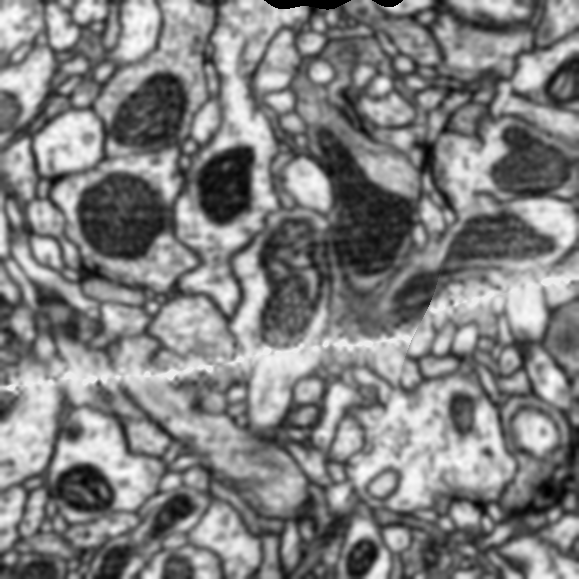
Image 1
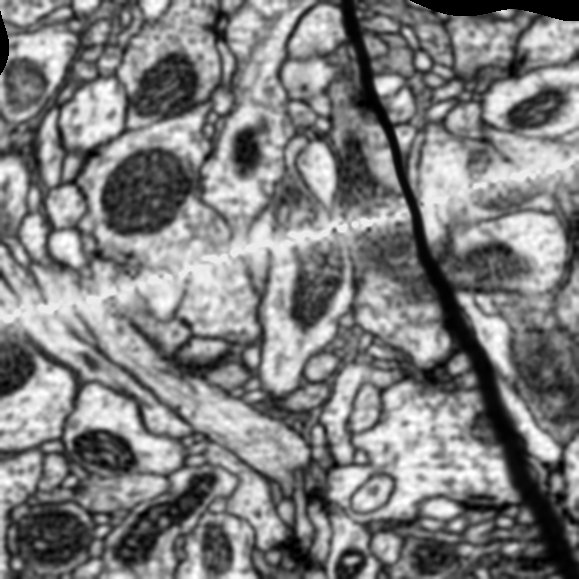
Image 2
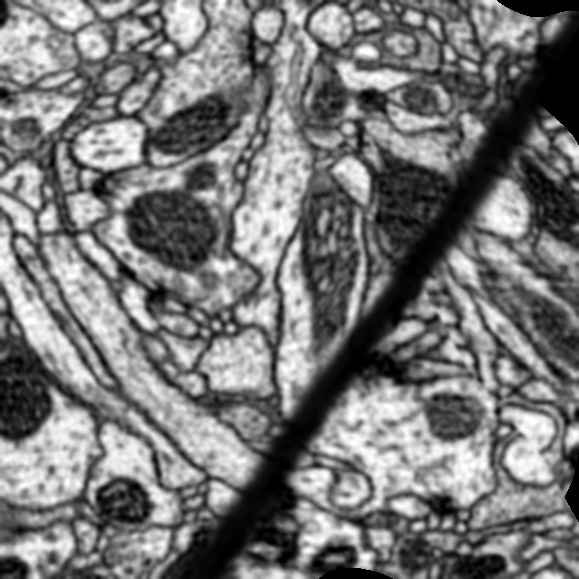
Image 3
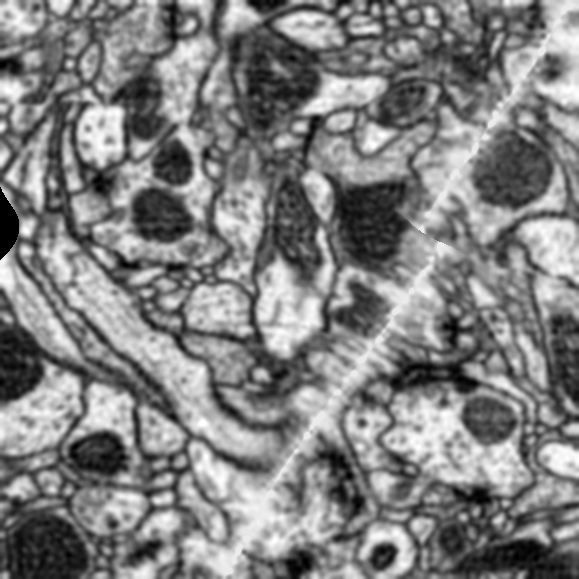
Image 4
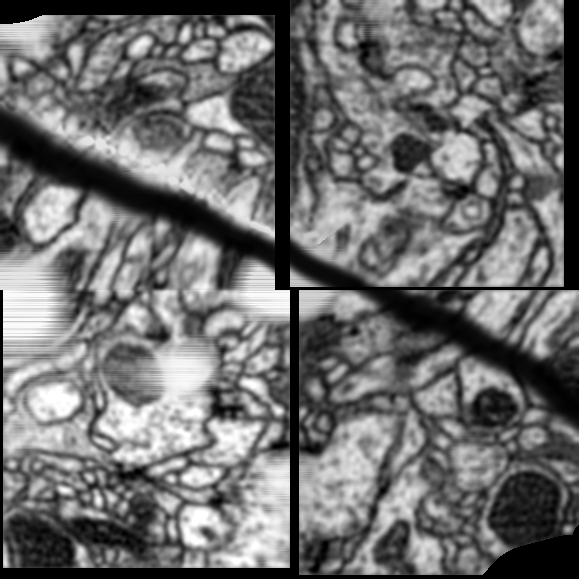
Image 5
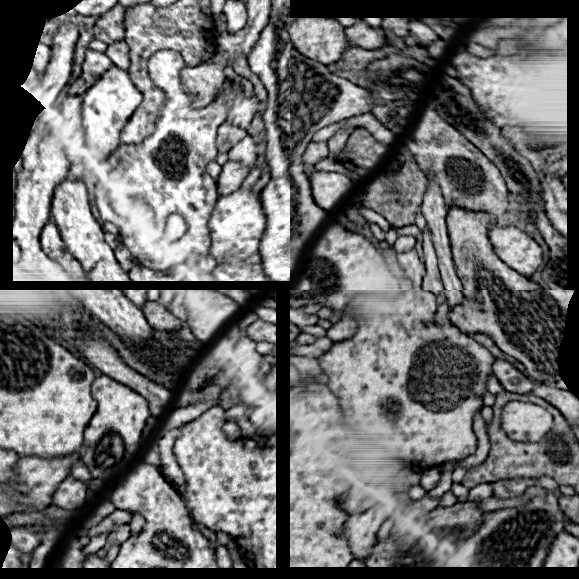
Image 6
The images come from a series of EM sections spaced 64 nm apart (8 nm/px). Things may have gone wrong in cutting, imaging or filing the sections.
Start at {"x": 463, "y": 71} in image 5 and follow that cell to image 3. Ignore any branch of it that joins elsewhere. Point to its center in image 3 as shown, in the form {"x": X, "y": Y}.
{"x": 134, "y": 97}

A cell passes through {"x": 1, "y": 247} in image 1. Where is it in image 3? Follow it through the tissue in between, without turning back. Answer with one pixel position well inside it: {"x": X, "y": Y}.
{"x": 22, "y": 182}

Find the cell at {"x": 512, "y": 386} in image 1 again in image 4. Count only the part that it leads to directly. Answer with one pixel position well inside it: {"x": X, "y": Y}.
{"x": 576, "y": 428}

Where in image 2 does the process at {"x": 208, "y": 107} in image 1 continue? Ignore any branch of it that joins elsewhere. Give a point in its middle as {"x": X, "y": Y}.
{"x": 223, "y": 103}

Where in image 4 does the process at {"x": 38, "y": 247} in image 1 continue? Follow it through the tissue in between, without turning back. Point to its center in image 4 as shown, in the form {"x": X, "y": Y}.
{"x": 110, "y": 260}

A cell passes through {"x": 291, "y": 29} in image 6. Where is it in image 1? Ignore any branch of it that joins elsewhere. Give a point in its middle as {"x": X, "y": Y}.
{"x": 283, "y": 57}

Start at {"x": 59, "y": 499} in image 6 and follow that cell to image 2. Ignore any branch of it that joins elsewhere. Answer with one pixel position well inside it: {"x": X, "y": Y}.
{"x": 56, "y": 468}

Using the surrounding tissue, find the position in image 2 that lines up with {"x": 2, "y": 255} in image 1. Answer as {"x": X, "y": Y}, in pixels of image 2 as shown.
{"x": 14, "y": 251}

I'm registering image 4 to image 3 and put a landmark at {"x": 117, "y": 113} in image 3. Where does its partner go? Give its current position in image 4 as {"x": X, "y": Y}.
{"x": 78, "y": 83}

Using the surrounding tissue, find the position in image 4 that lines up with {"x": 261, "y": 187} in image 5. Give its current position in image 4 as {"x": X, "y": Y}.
{"x": 307, "y": 182}

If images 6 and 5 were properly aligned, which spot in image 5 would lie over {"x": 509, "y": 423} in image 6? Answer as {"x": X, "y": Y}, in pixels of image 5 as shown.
{"x": 68, "y": 402}

